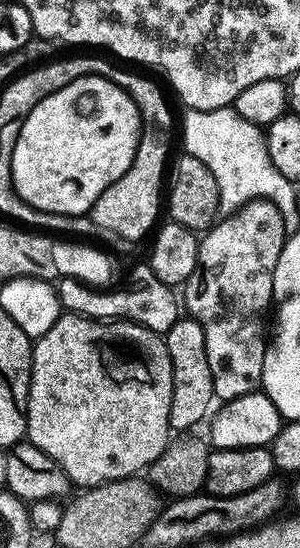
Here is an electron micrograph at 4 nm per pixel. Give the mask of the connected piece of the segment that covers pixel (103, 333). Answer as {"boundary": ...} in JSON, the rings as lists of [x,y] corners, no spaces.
{"boundary":[[[62,313],[59,320],[55,320],[55,324],[51,324],[51,328],[47,328],[47,332],[43,332],[43,336],[33,342],[33,363],[31,364],[31,384],[29,385],[29,395],[27,396],[27,428],[25,433],[28,441],[35,444],[35,448],[39,448],[43,452],[47,452],[47,456],[51,456],[51,460],[55,460],[55,464],[59,464],[59,468],[63,468],[63,472],[69,478],[70,483],[77,488],[88,488],[90,486],[102,486],[108,482],[114,482],[120,478],[132,478],[140,475],[142,472],[148,471],[149,465],[157,459],[160,454],[167,448],[171,431],[169,428],[169,417],[171,416],[171,388],[173,387],[173,377],[171,376],[171,356],[167,352],[167,344],[164,337],[156,330],[149,330],[145,326],[138,326],[136,322],[126,322],[124,320],[98,320],[93,316],[84,314]]]}

